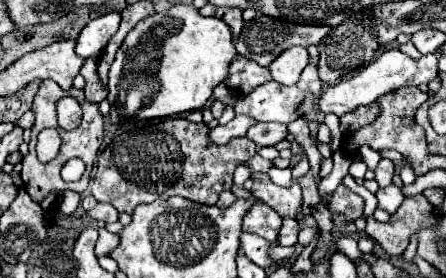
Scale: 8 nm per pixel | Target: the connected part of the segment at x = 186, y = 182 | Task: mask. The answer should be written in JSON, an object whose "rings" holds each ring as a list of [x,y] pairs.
{"rings":[[[181,116],[141,120],[141,122],[133,122],[125,132],[121,132],[121,136],[115,136],[111,144],[105,146],[97,162],[97,174],[91,184],[91,194],[97,198],[97,202],[107,202],[115,206],[119,212],[127,212],[127,214],[133,214],[133,208],[141,202],[153,202],[157,198],[171,198],[171,196],[183,196],[199,204],[215,204],[219,198],[219,194],[215,192],[223,192],[225,188],[231,188],[235,168],[241,162],[251,160],[255,154],[257,154],[257,146],[247,136],[217,146],[209,140],[209,130],[205,130],[205,134],[201,132],[201,122],[193,124]]]}

